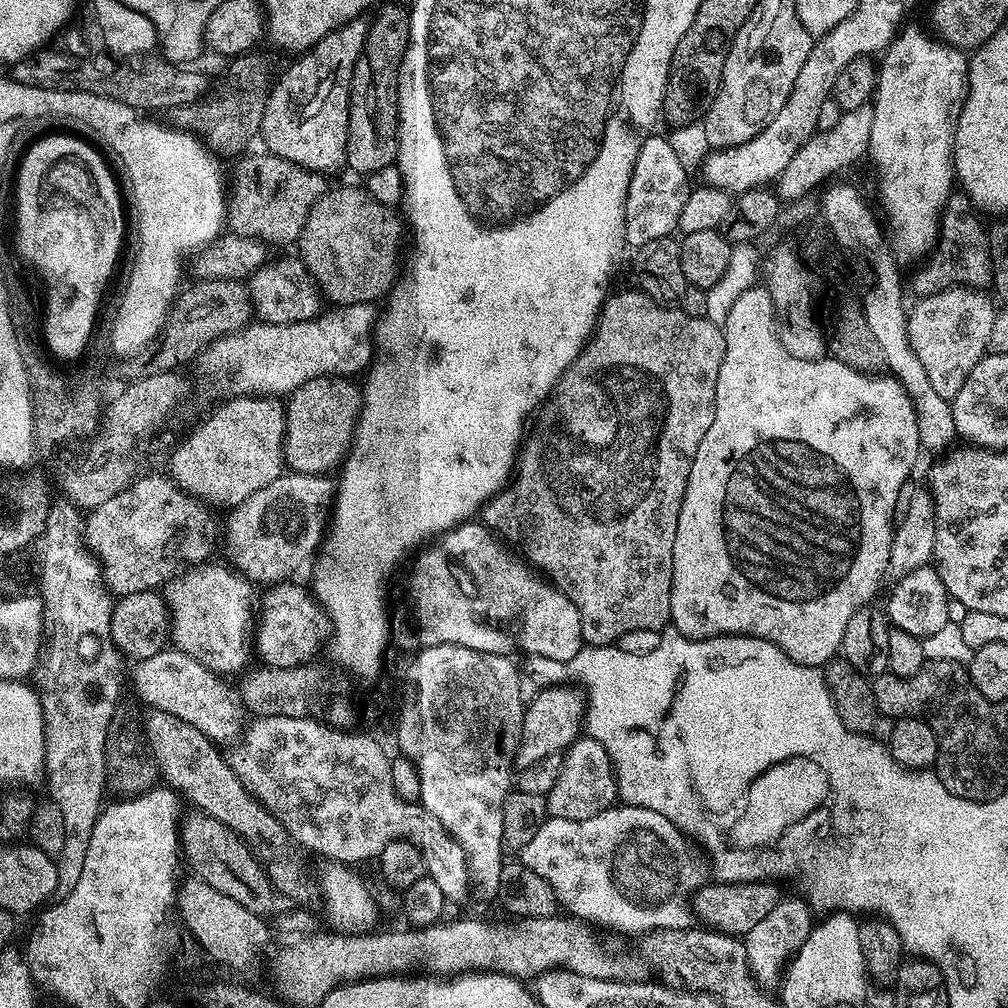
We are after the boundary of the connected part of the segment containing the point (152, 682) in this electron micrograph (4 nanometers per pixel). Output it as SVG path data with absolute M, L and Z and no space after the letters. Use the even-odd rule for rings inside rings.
M165 647L163 652L154 654L154 658L135 661L131 667L132 688L142 703L149 704L149 709L174 714L182 718L182 722L190 722L190 726L205 732L214 742L231 741L241 733L240 723L246 717L246 709L233 685L231 688L224 681L227 679L211 672L179 648Z

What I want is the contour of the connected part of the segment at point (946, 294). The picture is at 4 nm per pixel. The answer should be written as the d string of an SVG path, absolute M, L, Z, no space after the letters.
M947 288L941 292L931 292L929 296L919 297L915 301L917 304L911 305L907 313L909 345L922 362L936 393L946 400L952 401L955 398L971 370L989 351L990 330L994 330L994 318L998 308L991 295L984 295L988 294L974 288Z

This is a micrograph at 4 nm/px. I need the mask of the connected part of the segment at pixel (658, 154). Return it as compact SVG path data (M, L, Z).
M653 134L643 143L631 174L626 206L624 207L624 238L632 248L657 238L673 235L679 229L682 210L690 193L689 169L684 167L670 140Z

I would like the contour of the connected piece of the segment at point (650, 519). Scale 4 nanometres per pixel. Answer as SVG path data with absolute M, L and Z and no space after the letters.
M639 290L613 291L604 301L591 340L585 344L576 361L564 371L562 378L556 383L556 389L539 409L535 417L536 429L533 432L531 429L527 433L518 453L518 467L515 469L514 479L482 509L484 527L492 529L533 569L543 573L567 600L574 602L574 610L578 610L585 645L612 646L623 641L620 639L630 635L631 632L659 633L669 627L672 618L670 614L672 559L674 534L678 534L678 514L682 514L682 498L686 494L690 466L694 466L694 454L698 454L698 442L702 442L706 430L710 430L710 422L714 422L718 370L722 370L722 358L725 354L724 329L717 321L715 324L712 318L691 316L678 306L660 304Z

